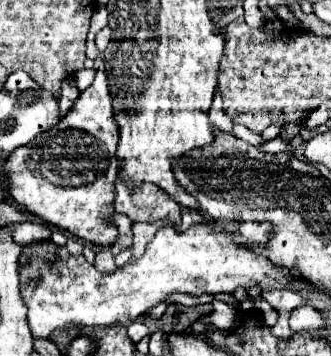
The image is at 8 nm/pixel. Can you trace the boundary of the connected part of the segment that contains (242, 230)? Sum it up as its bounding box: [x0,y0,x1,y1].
[19,213,313,339]

